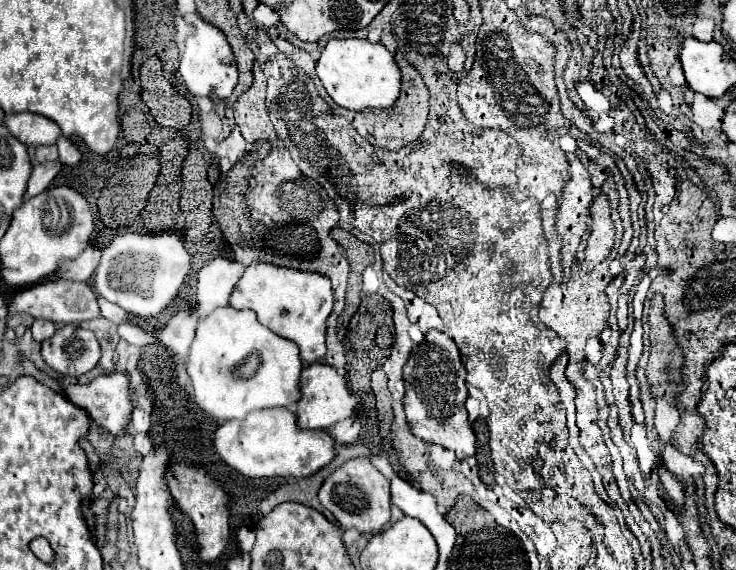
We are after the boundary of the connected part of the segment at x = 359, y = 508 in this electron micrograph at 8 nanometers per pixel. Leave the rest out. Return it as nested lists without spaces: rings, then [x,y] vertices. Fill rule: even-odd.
[[[353,458],[341,464],[319,488],[319,502],[337,518],[343,528],[355,528],[363,534],[377,534],[391,518],[389,480],[369,462],[369,458]],[[381,496],[381,498],[365,498]]]

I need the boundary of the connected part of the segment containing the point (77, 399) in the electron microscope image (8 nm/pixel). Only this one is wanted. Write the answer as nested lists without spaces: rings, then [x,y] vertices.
[[[117,370],[113,374],[103,374],[103,376],[93,378],[89,384],[71,384],[71,386],[67,386],[65,394],[75,406],[87,410],[93,422],[97,422],[99,426],[105,426],[113,436],[127,434],[127,426],[129,426],[131,414],[135,410],[133,398],[137,396],[129,374],[125,374],[121,370]]]

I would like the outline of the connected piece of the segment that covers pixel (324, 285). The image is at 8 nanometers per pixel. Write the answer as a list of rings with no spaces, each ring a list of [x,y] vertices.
[[[253,262],[243,272],[243,280],[235,286],[231,294],[233,308],[249,308],[257,314],[259,322],[271,332],[293,340],[301,350],[301,360],[305,364],[323,360],[325,348],[325,320],[333,308],[333,290],[331,280],[319,272],[299,272],[293,268],[279,268],[267,262]]]

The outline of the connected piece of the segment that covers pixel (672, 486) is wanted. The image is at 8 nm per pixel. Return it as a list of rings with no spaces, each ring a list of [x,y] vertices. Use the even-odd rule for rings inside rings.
[[[657,464],[653,470],[657,470],[657,474],[659,474],[665,490],[667,490],[667,494],[681,506],[683,504],[683,484],[679,480],[675,480],[673,474],[663,464]]]

